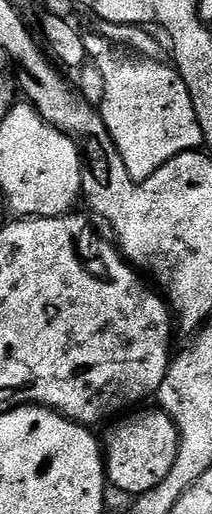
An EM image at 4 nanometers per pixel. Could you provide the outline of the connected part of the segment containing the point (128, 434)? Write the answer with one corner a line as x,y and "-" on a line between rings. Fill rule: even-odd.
138,409
133,412
138,414
130,413
125,416
130,418
122,417
117,420
122,422
114,421
108,427
110,430
106,432
105,438
103,434
103,457
108,485
130,496
145,494
151,488
155,488
167,476
167,472
171,472
171,464
175,464
177,455
175,424
164,410
152,409

